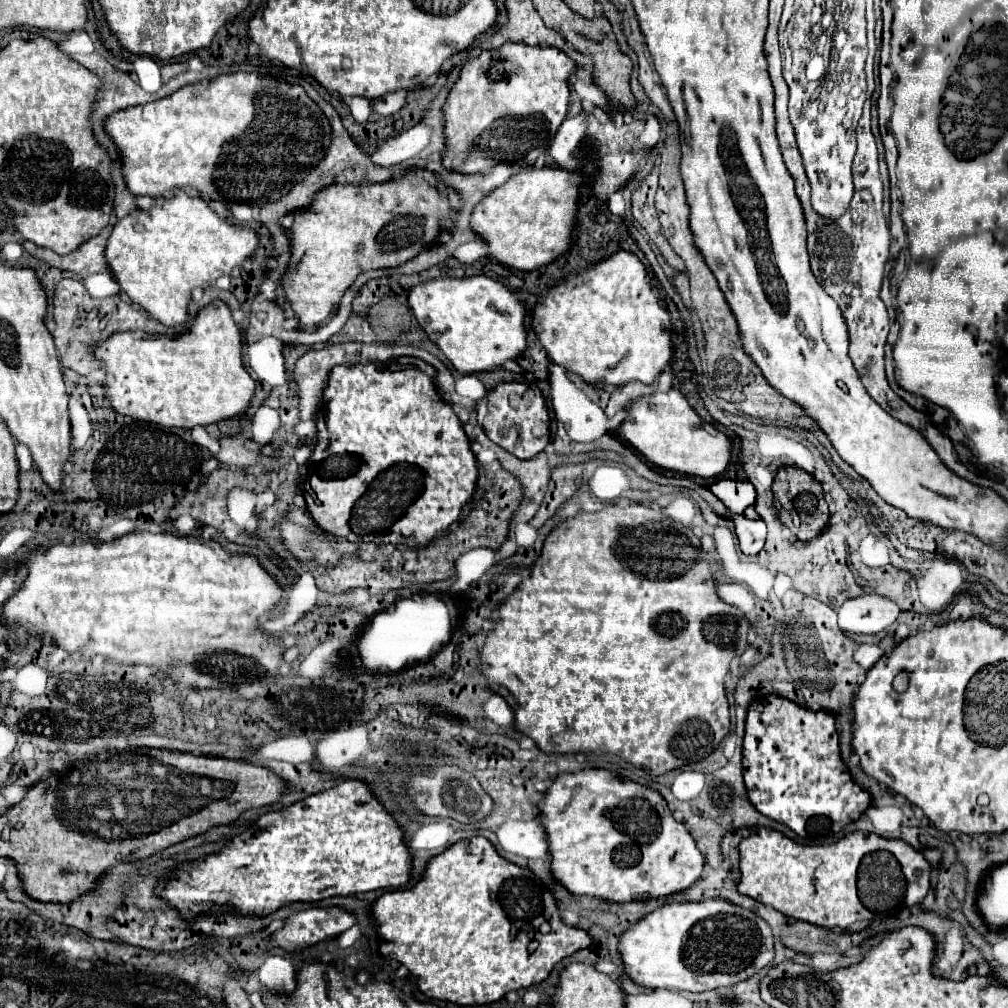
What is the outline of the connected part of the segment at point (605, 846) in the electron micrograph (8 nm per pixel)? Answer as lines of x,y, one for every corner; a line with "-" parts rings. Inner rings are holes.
604,769
560,773
538,807
550,841
552,875
574,895
592,895
616,903
666,897
688,889
702,875
704,855
690,831
672,817
662,795
622,775

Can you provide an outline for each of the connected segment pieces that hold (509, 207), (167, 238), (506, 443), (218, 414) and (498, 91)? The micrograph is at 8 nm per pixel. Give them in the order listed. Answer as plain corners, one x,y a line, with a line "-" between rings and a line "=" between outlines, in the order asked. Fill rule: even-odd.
526,167
476,205
470,225
488,243
490,257
520,271
538,269
564,255
576,239
580,183
582,175
574,171
=
178,191
170,201
164,199
164,201
160,201
158,205
154,205
150,211
140,211
138,215
128,215
128,217
124,217
122,221
118,221
118,225
114,227
114,231
112,231
110,239
108,239
108,245
106,245
106,261
108,261
110,269
114,271
116,281
120,283
122,291
132,299
132,303
136,303
136,305
140,305
142,309
150,311
152,317
158,319
160,323
164,323
164,325
168,325
168,327
174,327
174,325
184,325
184,323
188,323
188,319
190,319
190,315
188,315
188,305
190,305
190,301
192,301
192,289
204,289
204,287
208,287
210,283
214,283
218,277
230,275
234,269
240,269
240,267
254,255
254,251
258,249
258,245
260,245
260,235
258,235
254,229
232,225
232,223
228,223
224,217
220,217
202,197
190,197
188,193
=
502,383
488,391
488,395
478,401
478,423
484,425
486,435
494,443
518,459
536,457
550,443
550,413
546,397
540,389
532,389
524,383
=
214,301
212,305
204,307
198,313
196,321
190,325
190,329
178,337
142,333
144,331
114,333
110,339
106,339
94,349
94,355
102,363
106,363
104,395
110,399
110,405
118,413
166,427
192,429
196,425
212,425
224,419
232,419
236,415
242,415
250,407
256,391
256,381
250,377
242,361
242,329
232,319
232,311
224,301
=
506,43
496,51
484,51
478,59
464,63
460,79
444,105
448,143
444,167
458,173
478,173
486,171
486,165
494,165
494,161
532,165
548,151
550,139
566,119
570,77
576,71
578,65
560,49
522,43
-
492,63
502,63
506,71
502,81
490,79
-
514,65
518,71
508,71

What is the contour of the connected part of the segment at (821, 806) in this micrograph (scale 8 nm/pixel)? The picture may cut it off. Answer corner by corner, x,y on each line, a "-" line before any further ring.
768,695
750,705
744,735
744,783
752,805
766,817
788,825
796,835
808,839
812,845
828,845
840,839
846,825
862,817
872,805
872,797
850,775
840,759
840,745
836,733
836,719
828,711
812,711
800,707
784,697

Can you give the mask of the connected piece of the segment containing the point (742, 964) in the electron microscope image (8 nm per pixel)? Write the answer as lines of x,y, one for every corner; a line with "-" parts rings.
724,899
700,903
664,905
620,939
620,953
626,973
648,989
678,989
704,993
718,987
732,987
750,979
774,959
774,935
770,925
754,911
742,909

